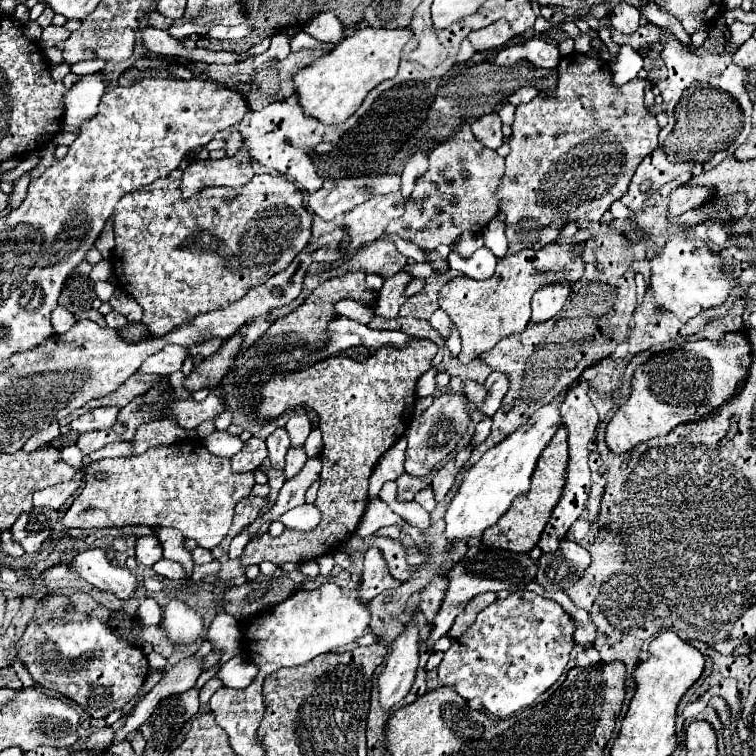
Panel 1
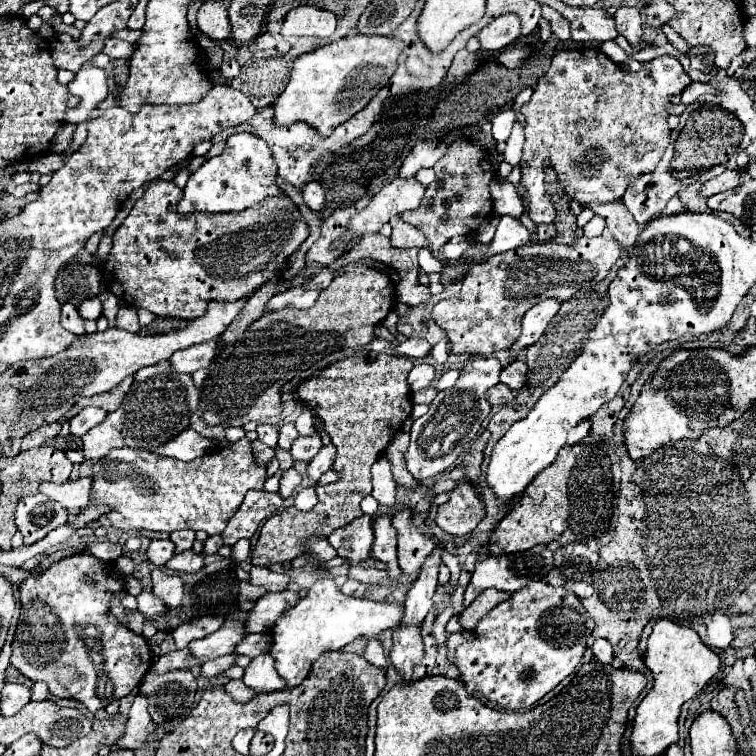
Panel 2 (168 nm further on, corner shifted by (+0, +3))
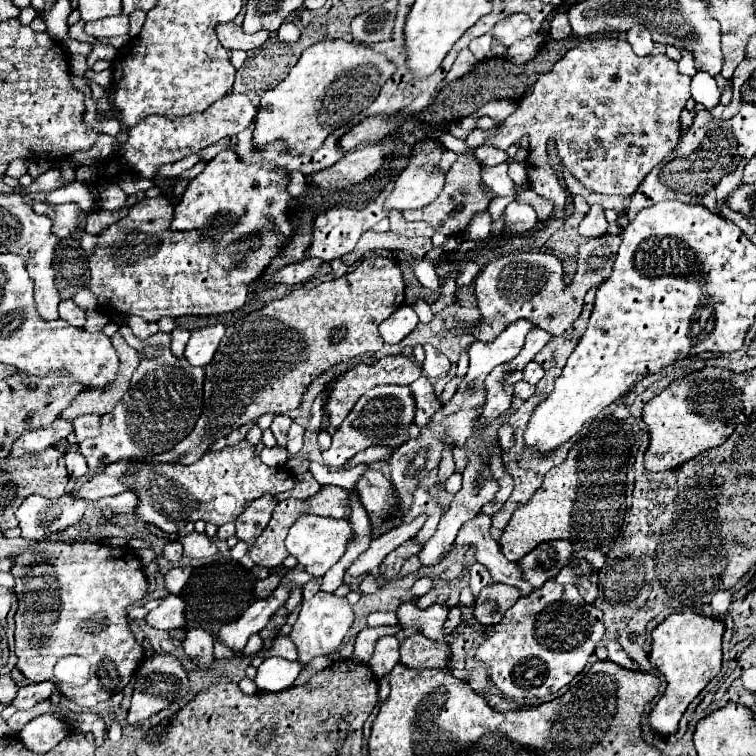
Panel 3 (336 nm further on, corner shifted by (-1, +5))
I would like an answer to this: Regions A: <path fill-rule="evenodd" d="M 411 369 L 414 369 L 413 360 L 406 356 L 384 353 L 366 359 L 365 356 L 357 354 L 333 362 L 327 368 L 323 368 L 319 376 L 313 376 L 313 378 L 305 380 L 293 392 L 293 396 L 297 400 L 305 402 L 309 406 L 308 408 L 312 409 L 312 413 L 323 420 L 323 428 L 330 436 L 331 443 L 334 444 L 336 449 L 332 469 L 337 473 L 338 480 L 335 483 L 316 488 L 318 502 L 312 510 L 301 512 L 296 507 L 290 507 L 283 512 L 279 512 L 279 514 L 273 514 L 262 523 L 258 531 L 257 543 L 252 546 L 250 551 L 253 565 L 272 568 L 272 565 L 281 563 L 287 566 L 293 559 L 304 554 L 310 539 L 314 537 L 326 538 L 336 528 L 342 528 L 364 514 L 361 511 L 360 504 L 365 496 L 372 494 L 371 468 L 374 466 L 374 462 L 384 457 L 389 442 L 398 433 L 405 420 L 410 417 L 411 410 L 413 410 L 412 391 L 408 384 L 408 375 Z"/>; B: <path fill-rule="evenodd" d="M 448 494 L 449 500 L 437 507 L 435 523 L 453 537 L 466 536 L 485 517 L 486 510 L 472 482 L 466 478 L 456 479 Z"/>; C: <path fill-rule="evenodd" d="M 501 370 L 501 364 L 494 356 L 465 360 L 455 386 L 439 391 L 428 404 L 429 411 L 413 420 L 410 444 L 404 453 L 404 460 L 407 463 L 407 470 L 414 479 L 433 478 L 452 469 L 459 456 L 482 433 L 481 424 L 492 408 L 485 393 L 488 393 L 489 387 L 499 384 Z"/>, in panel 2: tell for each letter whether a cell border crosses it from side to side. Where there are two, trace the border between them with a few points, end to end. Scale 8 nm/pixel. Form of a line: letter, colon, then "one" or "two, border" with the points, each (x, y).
A: one
B: one
C: one

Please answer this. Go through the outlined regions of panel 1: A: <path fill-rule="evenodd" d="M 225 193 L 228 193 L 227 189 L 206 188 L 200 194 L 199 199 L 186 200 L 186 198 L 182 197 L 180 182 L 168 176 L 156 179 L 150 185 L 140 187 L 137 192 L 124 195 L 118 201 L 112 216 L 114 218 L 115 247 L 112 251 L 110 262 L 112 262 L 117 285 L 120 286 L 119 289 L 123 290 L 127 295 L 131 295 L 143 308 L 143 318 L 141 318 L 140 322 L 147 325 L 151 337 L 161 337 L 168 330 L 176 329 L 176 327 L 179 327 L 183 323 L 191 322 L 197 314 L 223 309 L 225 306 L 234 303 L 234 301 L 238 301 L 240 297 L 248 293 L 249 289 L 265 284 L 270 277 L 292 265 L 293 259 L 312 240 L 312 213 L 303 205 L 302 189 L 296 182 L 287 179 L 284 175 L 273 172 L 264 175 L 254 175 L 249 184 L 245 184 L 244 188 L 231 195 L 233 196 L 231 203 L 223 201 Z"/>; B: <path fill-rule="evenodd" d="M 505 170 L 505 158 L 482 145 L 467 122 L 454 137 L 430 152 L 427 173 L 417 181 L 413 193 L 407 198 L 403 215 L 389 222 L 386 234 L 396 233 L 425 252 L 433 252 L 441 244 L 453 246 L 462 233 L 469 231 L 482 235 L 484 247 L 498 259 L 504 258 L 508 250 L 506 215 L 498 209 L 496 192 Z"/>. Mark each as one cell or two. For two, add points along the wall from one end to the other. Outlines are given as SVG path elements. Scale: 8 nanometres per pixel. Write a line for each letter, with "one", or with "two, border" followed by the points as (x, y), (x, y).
A: one
B: two, border (499, 211), (484, 227), (481, 234)

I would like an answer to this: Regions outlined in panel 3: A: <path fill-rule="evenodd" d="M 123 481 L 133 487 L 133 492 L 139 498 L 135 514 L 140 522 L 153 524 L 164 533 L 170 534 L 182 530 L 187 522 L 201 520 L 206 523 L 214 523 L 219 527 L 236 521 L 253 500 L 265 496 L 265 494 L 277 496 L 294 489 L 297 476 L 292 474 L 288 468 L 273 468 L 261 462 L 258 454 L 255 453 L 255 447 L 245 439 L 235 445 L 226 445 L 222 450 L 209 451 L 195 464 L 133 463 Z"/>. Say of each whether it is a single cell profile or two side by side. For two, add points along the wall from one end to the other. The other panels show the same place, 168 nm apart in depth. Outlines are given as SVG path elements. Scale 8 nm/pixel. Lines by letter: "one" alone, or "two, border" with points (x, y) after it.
A: one

